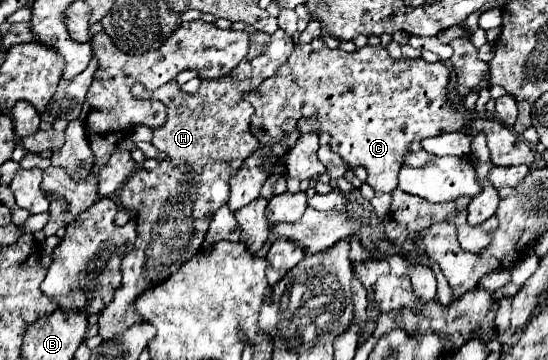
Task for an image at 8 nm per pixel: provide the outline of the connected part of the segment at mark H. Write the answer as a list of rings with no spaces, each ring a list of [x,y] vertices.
[[[282,29],[274,35],[254,31],[250,33],[246,57],[228,75],[220,79],[202,79],[200,89],[192,95],[180,91],[176,80],[152,92],[152,98],[163,102],[168,109],[166,123],[152,129],[154,137],[150,141],[162,151],[162,159],[152,171],[136,169],[120,187],[120,205],[132,211],[138,239],[134,249],[122,259],[122,285],[118,295],[114,295],[114,303],[100,315],[98,325],[102,339],[112,339],[142,321],[134,309],[134,301],[146,289],[166,281],[200,251],[210,219],[228,203],[230,177],[242,167],[244,159],[258,149],[258,139],[250,133],[254,107],[244,101],[244,93],[272,77],[278,67],[288,61],[292,47],[292,37]]]

